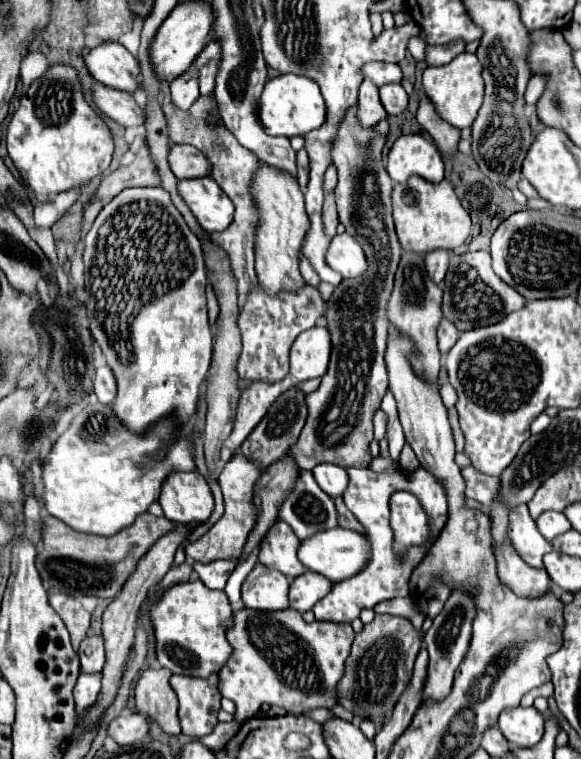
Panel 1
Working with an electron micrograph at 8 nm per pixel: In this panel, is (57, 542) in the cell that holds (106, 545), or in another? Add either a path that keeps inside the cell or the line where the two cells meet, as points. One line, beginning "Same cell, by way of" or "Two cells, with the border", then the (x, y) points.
Same cell, by way of (81, 544)

